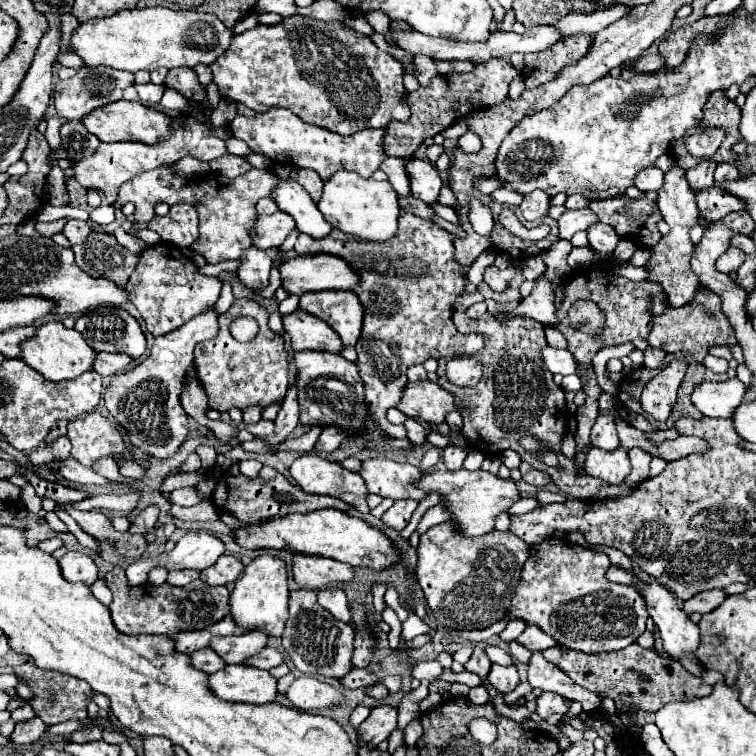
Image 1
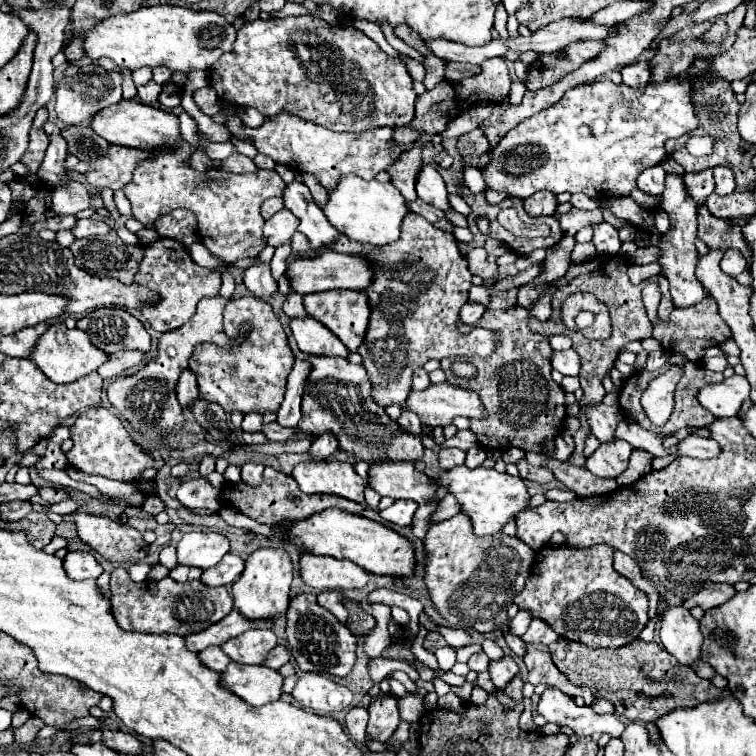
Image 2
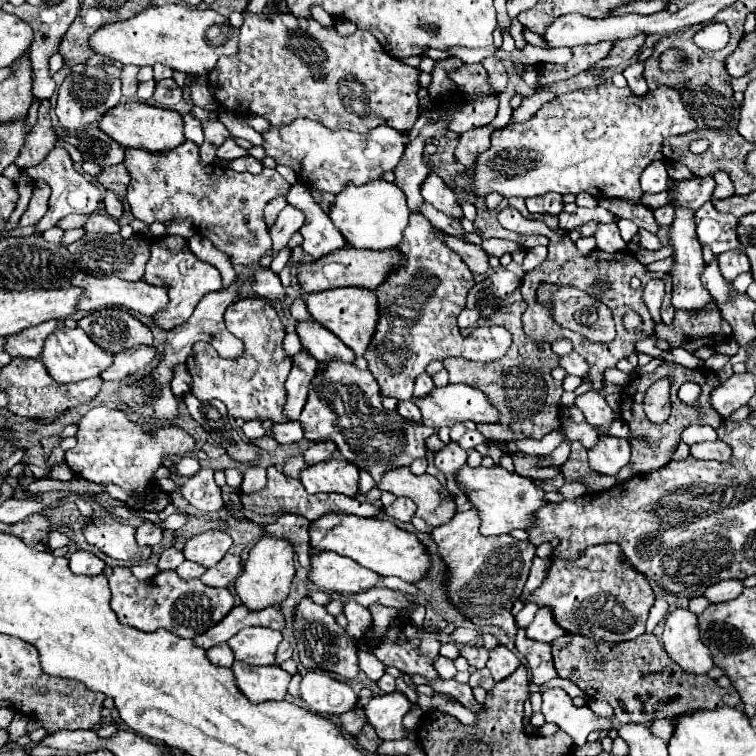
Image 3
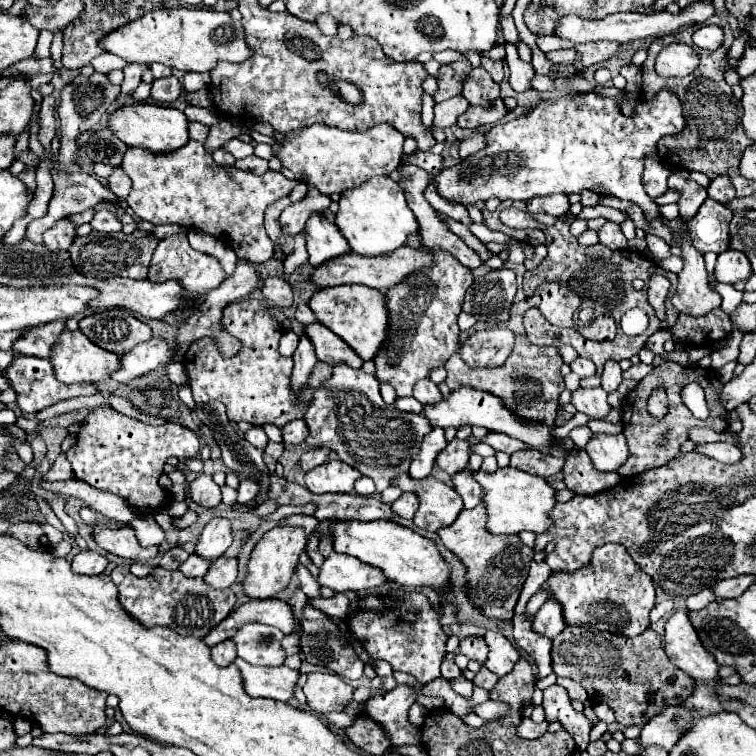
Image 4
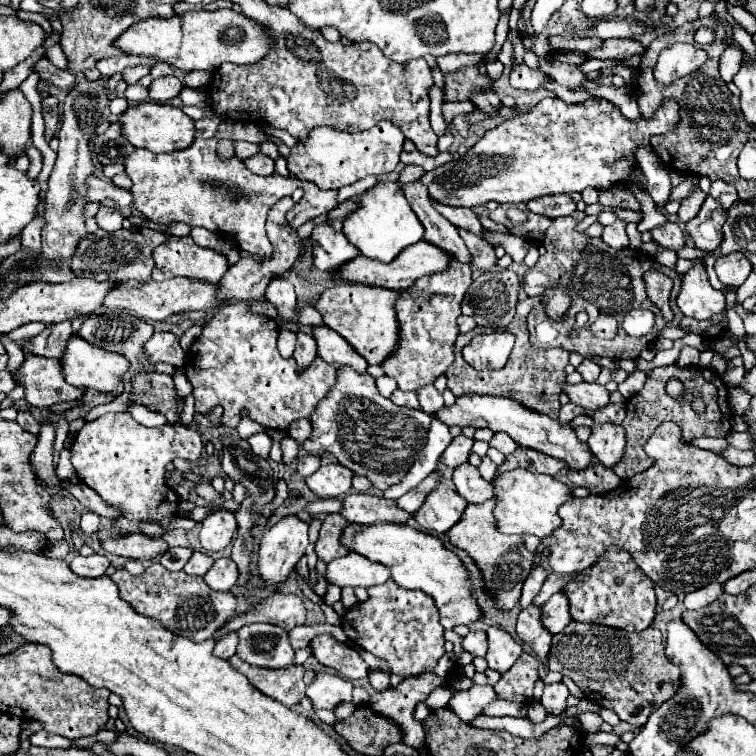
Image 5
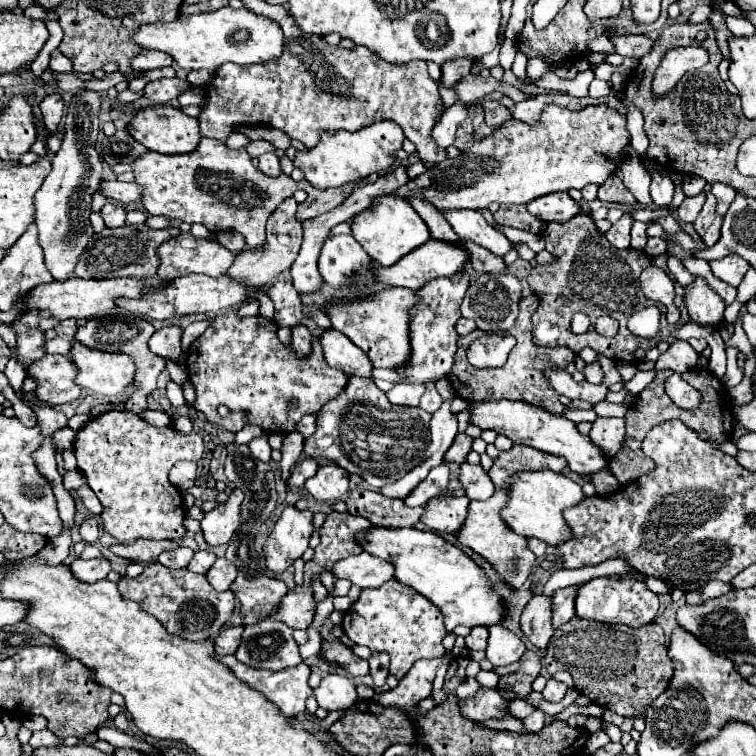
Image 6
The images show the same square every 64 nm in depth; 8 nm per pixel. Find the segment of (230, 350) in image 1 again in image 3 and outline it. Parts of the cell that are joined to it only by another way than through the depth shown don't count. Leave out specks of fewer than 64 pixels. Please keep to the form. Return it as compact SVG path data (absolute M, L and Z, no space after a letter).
M240 298L240 300L232 302L226 308L224 320L230 322L230 334L234 334L236 338L244 338L244 354L238 356L238 358L228 360L228 358L220 358L218 352L208 342L196 344L192 348L192 356L186 362L188 372L194 378L192 394L198 400L220 400L220 402L224 402L228 406L228 414L234 416L234 418L242 418L242 420L254 420L254 418L266 420L266 418L270 418L272 422L286 422L284 420L284 414L282 414L282 408L284 408L284 392L286 392L284 380L290 374L292 358L282 348L282 340L284 340L286 332L284 332L284 324L278 318L276 310L272 308L272 304L268 300L260 300L260 298Z

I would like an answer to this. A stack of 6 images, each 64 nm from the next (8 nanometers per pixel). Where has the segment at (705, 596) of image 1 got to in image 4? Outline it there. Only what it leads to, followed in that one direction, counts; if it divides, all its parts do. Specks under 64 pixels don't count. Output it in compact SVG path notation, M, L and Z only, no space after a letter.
M738 576L732 580L720 580L710 590L714 592L716 598L738 598L752 582L754 582L752 576Z

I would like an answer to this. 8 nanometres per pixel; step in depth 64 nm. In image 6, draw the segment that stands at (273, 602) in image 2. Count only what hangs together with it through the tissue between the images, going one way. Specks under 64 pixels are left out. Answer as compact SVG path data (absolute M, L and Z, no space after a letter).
M286 506L264 544L268 572L278 576L286 568L290 568L294 560L298 560L306 552L310 536L312 536L312 512Z

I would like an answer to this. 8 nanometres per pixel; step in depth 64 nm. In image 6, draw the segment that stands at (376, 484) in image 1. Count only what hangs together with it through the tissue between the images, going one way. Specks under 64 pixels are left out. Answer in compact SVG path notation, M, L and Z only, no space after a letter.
M442 490L438 496L428 500L420 522L426 524L434 532L456 532L460 524L464 524L464 516L468 514L468 498L452 496L450 490Z

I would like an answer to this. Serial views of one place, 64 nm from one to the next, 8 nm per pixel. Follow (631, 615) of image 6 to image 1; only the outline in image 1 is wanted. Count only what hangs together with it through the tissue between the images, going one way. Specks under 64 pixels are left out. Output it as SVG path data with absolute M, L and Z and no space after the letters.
M552 536L548 540L542 540L540 544L530 546L530 558L520 572L520 584L506 612L508 620L518 618L524 620L528 626L538 626L542 632L550 634L558 646L586 654L614 652L634 644L636 638L646 630L648 612L644 612L644 600L640 600L640 594L634 588L622 588L604 580L608 564L608 556L592 552L578 544L568 544L566 538Z

